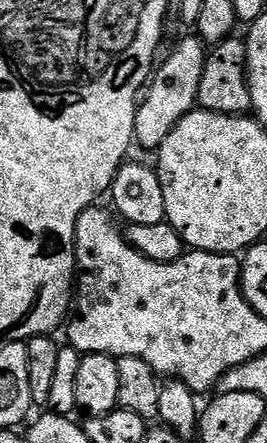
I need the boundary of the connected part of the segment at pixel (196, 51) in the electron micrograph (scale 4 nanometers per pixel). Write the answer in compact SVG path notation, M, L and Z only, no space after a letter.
M190 36L185 38L169 54L165 63L162 61L156 67L155 73L140 99L133 136L136 145L145 150L156 152L161 149L163 140L171 136L171 128L183 120L198 105L199 80L203 80L203 68L207 47L200 38Z

